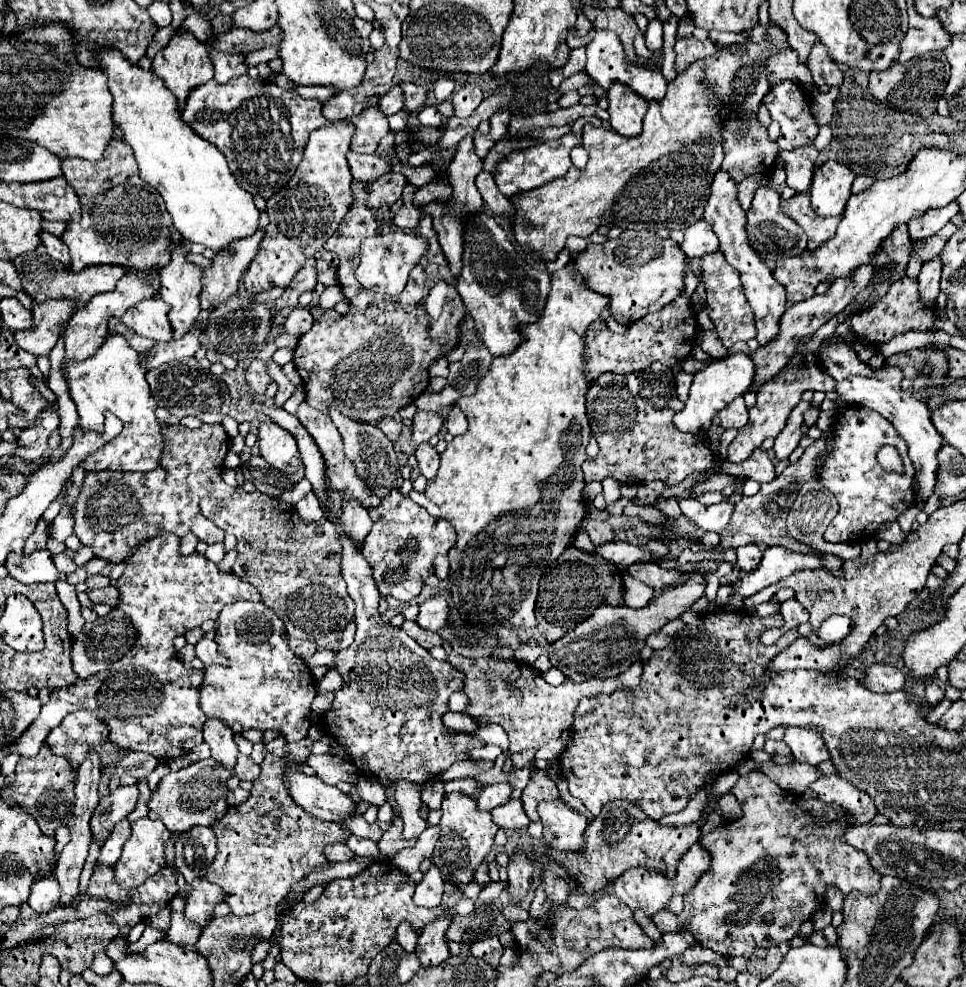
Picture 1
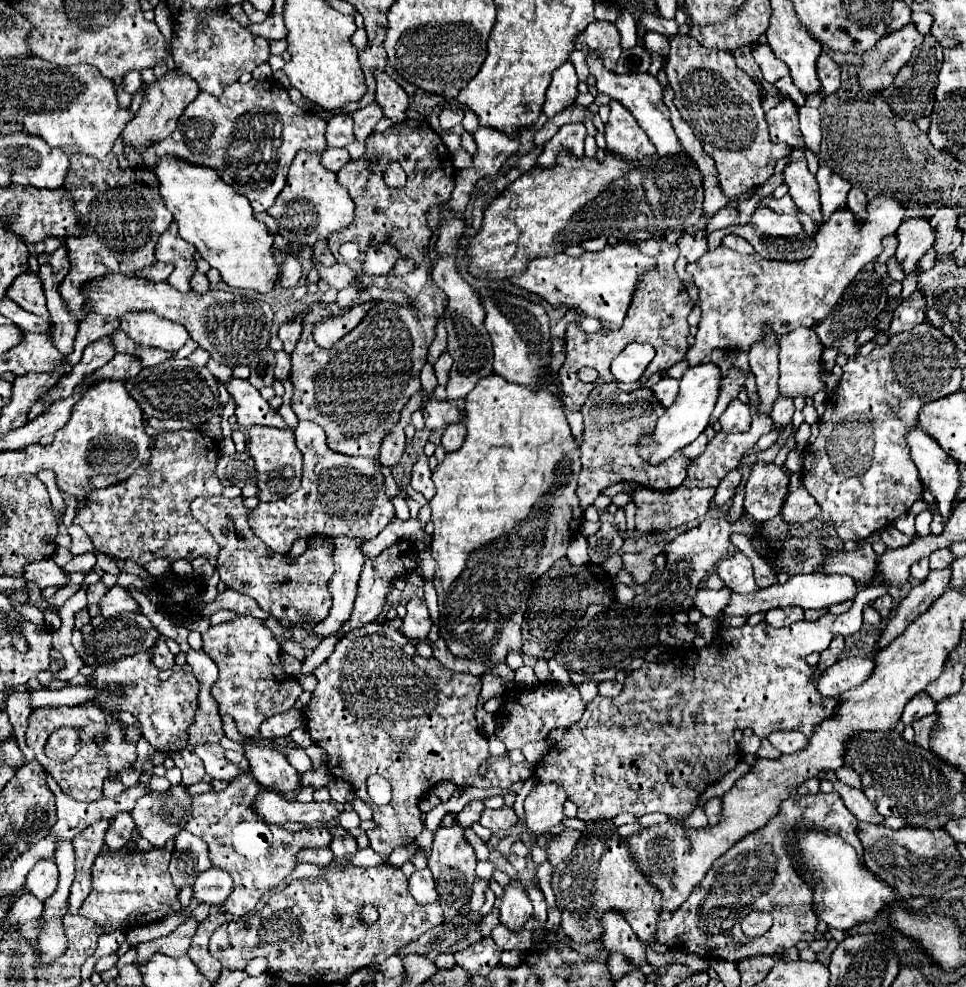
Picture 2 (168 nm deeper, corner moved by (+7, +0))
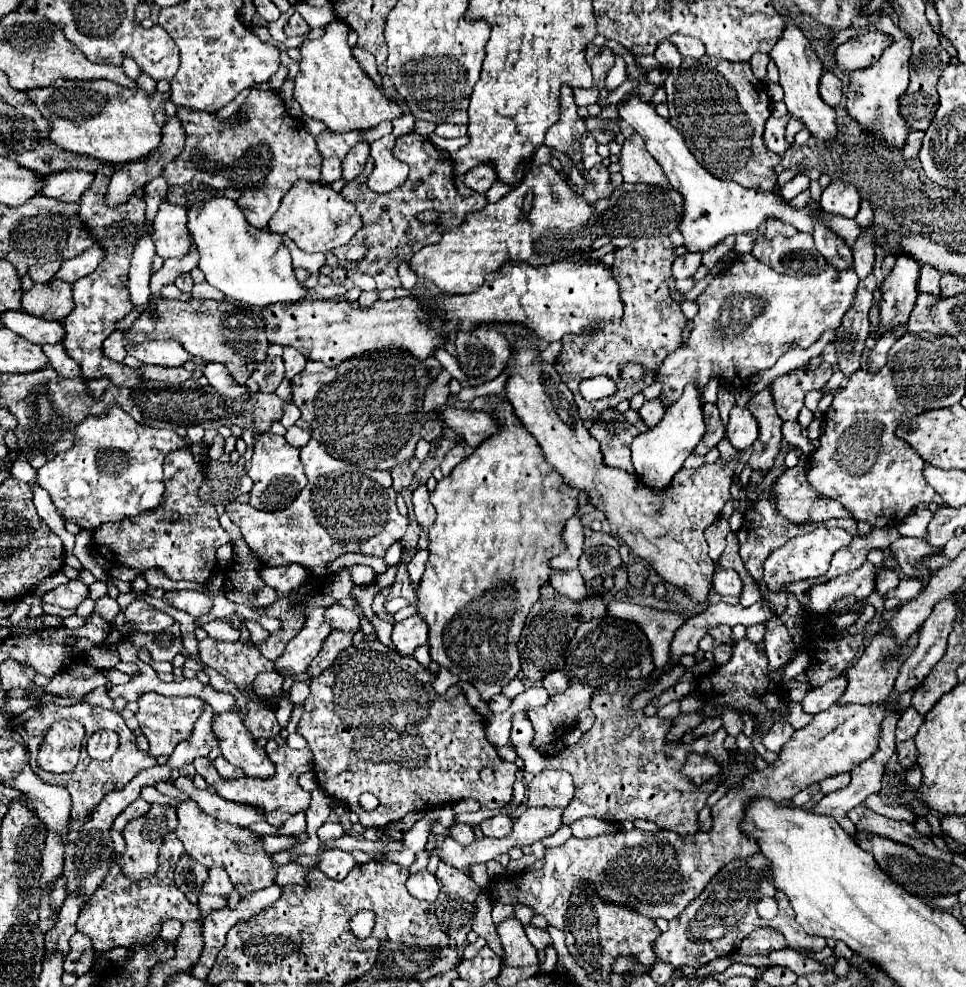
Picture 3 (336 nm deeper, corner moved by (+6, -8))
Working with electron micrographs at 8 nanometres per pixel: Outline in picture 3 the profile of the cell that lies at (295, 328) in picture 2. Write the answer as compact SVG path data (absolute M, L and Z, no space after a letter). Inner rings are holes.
M284 346L282 360L284 360L284 364L286 364L286 378L288 378L288 380L294 378L298 372L302 372L304 366L306 366L306 356L304 356L300 350L292 348L292 346Z

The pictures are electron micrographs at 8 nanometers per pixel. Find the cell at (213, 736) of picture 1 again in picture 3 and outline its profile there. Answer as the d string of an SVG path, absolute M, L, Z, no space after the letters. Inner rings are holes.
M278 746L276 750L272 750L272 762L276 766L276 776L272 776L272 778L248 778L248 776L244 776L244 778L238 778L238 780L222 778L218 774L218 770L214 768L214 764L210 762L210 758L206 758L206 756L196 758L194 766L196 766L196 772L206 780L206 784L216 788L216 792L222 798L232 800L232 802L262 806L266 822L270 822L272 826L282 826L292 814L304 812L310 806L310 792L300 788L298 776L302 772L308 772L308 770L314 768L312 766L312 752L308 748L294 750L294 748L288 748L288 746Z

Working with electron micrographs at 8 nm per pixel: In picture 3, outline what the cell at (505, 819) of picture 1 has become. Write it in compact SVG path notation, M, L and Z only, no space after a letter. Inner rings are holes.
M506 814L488 818L480 824L480 830L484 832L484 836L492 836L492 838L502 838L512 830L512 820Z

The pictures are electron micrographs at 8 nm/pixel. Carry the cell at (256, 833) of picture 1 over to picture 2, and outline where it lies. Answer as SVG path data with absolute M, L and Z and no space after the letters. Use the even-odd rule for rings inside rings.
M243 772L223 792L195 794L191 820L185 824L185 830L207 842L213 866L221 866L233 876L235 888L223 904L223 910L233 916L245 916L247 912L251 912L261 894L273 890L295 868L295 856L299 850L315 846L327 848L331 842L331 834L327 828L287 832L279 826L269 826L251 810L251 802L261 790L263 786L259 786L249 772Z

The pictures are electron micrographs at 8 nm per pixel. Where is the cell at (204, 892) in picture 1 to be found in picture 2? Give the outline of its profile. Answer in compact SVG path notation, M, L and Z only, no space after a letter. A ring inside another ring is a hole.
M219 866L209 868L207 872L199 874L199 878L193 884L193 896L201 898L205 904L219 904L225 902L231 894L231 876L227 870L219 870Z

